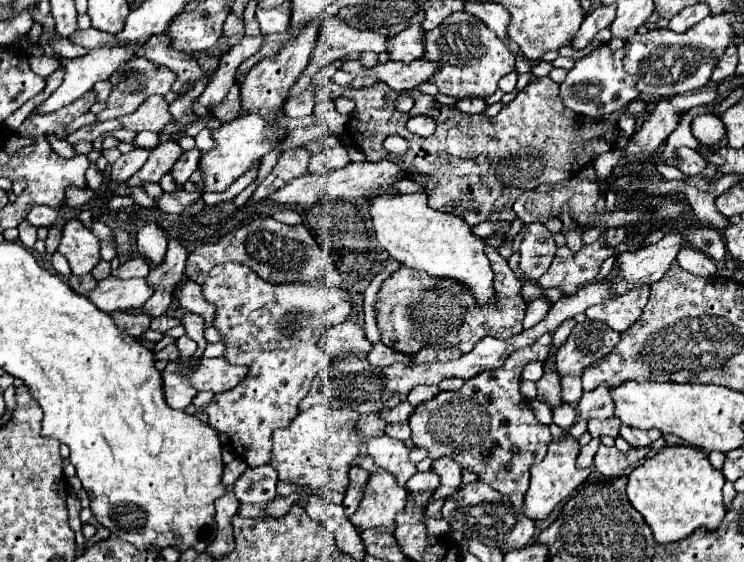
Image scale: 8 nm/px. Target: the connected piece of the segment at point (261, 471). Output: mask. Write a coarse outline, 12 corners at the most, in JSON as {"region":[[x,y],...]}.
{"region":[[270,464],[248,468],[234,494],[246,504],[278,496],[278,474]]}

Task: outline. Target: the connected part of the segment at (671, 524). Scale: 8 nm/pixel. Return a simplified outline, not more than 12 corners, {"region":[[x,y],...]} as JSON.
{"region":[[668,446],[634,466],[628,500],[654,540],[726,516],[726,478],[702,450]]}

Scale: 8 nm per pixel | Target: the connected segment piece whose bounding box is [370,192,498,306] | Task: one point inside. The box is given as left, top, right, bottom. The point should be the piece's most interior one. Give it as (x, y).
(442, 245)

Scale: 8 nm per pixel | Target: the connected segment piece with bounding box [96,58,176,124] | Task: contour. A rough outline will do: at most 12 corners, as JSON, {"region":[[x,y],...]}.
{"region":[[132,58],[110,76],[106,110],[96,124],[138,110],[166,94],[176,74]]}

